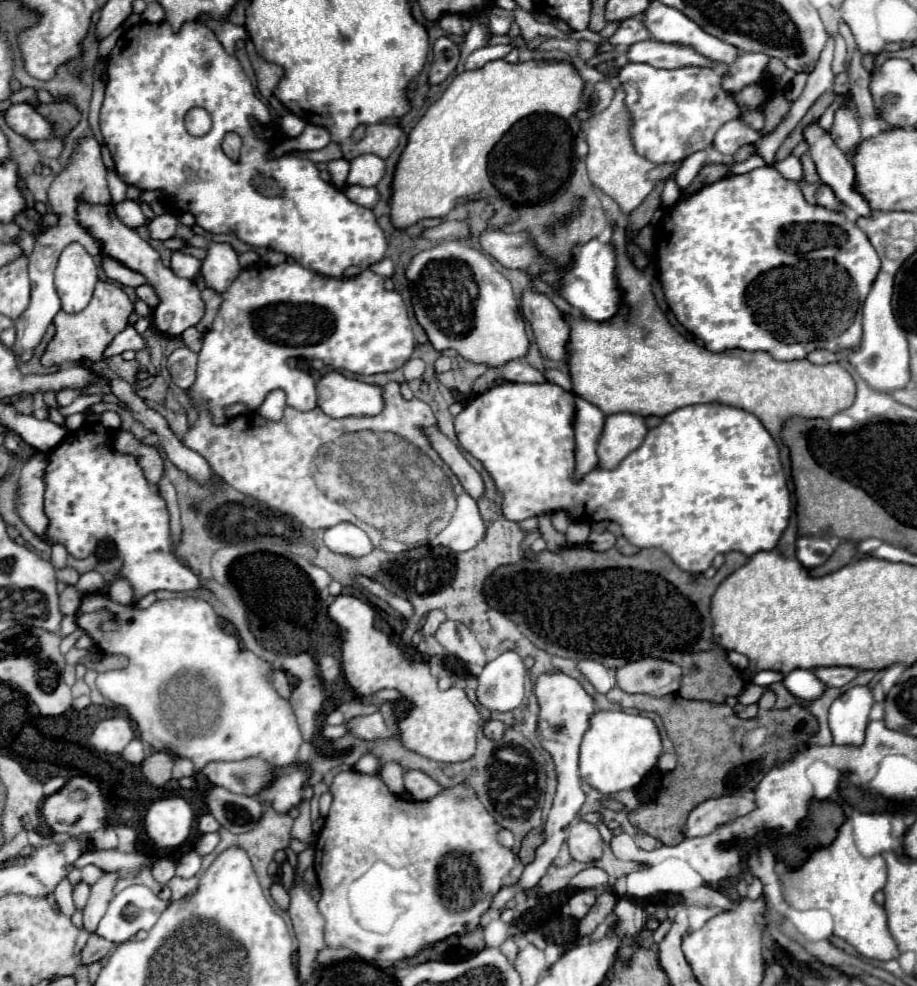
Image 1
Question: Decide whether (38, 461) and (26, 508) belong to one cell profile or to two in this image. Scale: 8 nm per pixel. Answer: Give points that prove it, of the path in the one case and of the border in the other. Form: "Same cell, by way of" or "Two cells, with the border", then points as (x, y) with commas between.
Same cell, by way of (28, 480), (28, 508)

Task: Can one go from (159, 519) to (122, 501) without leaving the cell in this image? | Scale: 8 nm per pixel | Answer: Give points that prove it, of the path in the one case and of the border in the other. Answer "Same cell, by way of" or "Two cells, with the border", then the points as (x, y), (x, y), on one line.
Same cell, by way of (141, 509)

